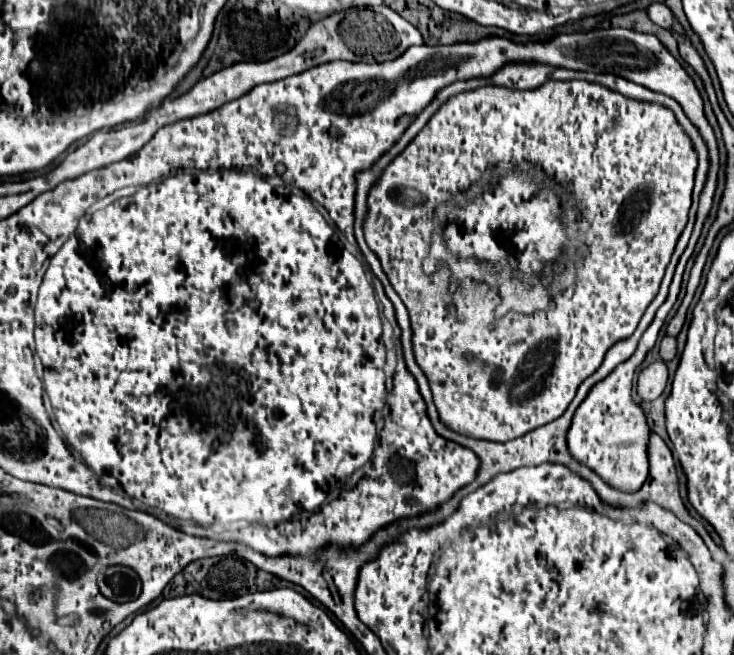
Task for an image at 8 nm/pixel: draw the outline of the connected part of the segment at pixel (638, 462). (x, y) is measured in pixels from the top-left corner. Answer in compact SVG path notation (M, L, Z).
M684 263L676 267L674 281L670 285L668 299L662 303L662 307L656 311L654 321L650 327L644 331L638 349L634 351L632 359L626 359L600 383L592 387L592 391L586 395L584 403L576 409L576 415L572 417L572 427L568 429L568 451L570 455L578 461L584 463L588 469L596 471L606 483L612 483L618 491L638 491L646 477L648 477L648 457L646 457L646 443L650 435L650 427L646 423L644 411L640 405L632 401L632 377L636 367L644 361L646 353L654 347L658 339L658 331L676 303L676 297L680 293L680 283L682 283L682 273L684 273Z

